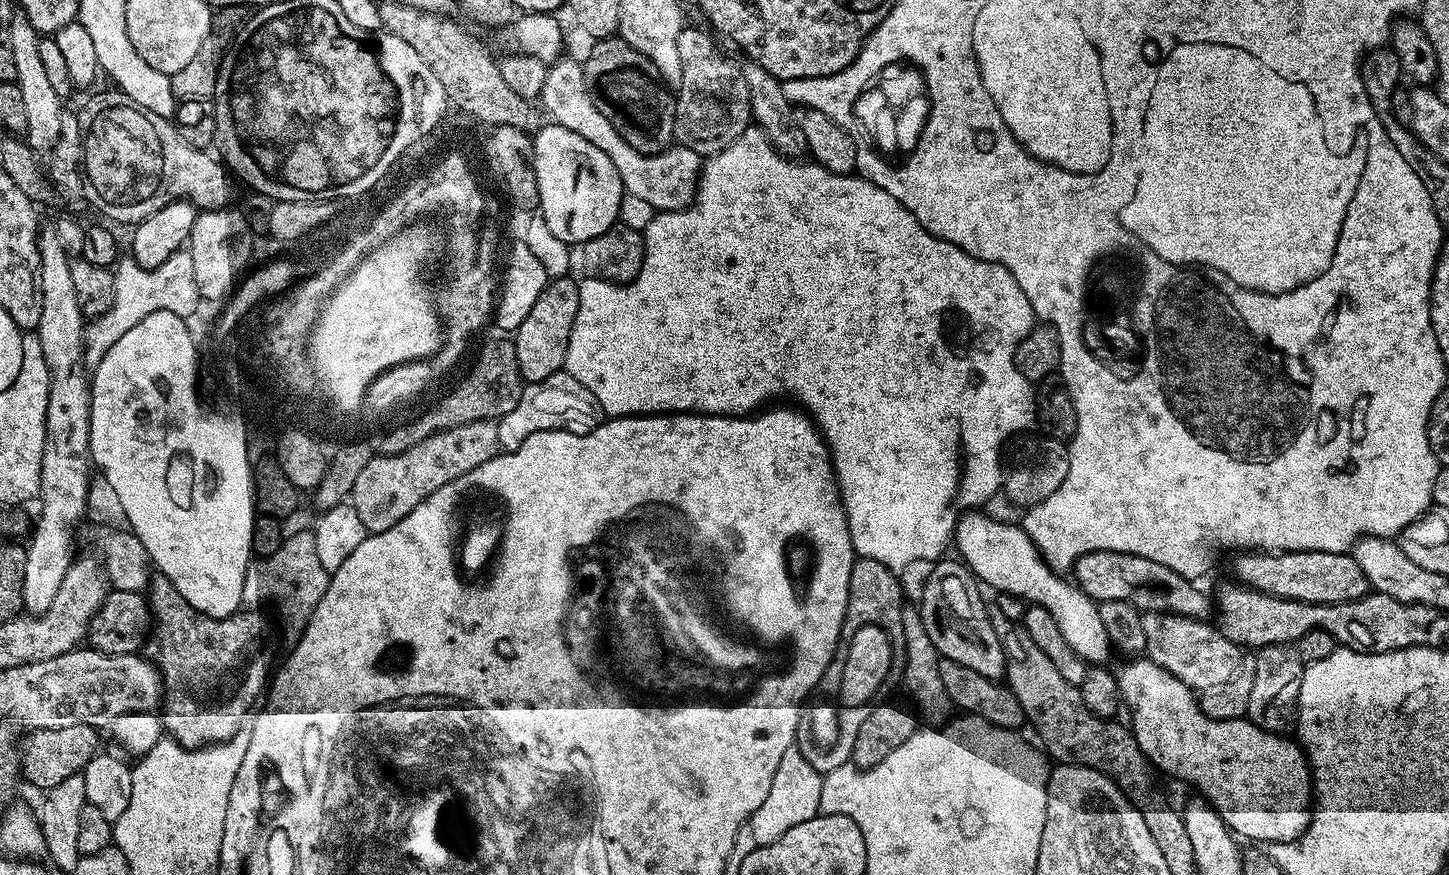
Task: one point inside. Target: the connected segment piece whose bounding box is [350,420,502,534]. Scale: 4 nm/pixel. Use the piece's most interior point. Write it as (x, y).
(386, 490)

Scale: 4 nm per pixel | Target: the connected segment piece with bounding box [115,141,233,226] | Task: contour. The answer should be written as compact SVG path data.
M184 141L178 142L172 148L176 152L172 150L172 154L168 152L168 156L166 156L166 172L164 172L164 182L162 182L160 192L152 200L148 200L144 206L136 206L134 210L122 210L122 216L115 221L117 225L135 226L141 220L150 218L150 214L154 214L154 210L162 210L162 206L166 206L175 200L188 200L200 210L208 210L213 206L227 205L224 203L232 196L231 178L233 179L229 169L219 159L216 161L211 156L211 151L195 148Z

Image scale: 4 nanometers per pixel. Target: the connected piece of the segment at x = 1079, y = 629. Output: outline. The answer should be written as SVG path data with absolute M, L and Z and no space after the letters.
M980 510L965 512L956 523L954 548L960 551L959 559L968 571L981 585L989 584L996 588L997 593L1021 596L1028 604L1050 610L1050 614L1054 614L1054 622L1058 622L1058 630L1062 630L1066 642L1074 646L1076 653L1089 665L1103 665L1110 653L1110 645L1097 601L1091 600L1075 583L1068 581L1067 584L1063 575L1053 572L1019 523L1003 524L982 513Z

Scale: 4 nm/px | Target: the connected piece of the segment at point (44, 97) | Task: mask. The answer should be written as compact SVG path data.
M18 18L8 28L6 43L14 54L15 65L18 68L15 84L22 90L22 103L26 106L26 122L28 123L26 143L30 145L33 152L48 154L51 153L52 147L60 137L62 97L54 94L54 89L51 88L46 75L46 69L42 67L42 58L38 55L40 39L41 37L36 32L34 25L31 25L25 18Z

